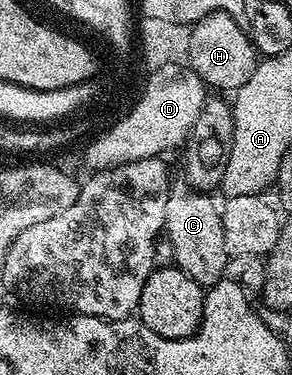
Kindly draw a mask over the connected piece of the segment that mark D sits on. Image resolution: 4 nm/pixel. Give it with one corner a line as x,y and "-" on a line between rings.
158,68
150,79
145,79
142,98
136,104
131,123
126,129
126,136
136,143
135,157
152,158
165,155
166,146
181,147
190,136
197,117
208,99
208,87
202,77
189,68

